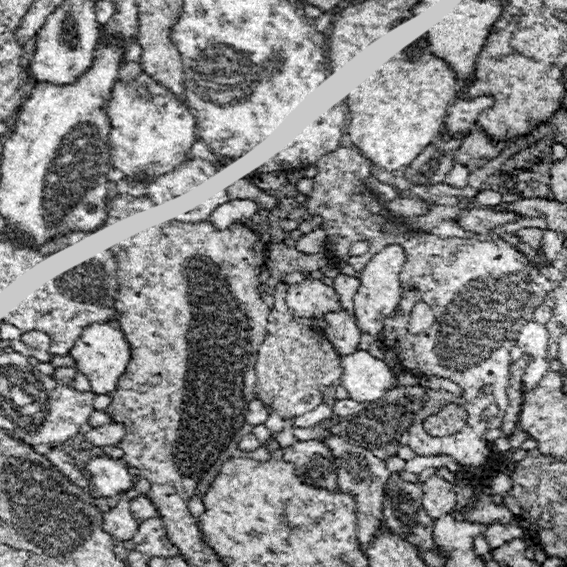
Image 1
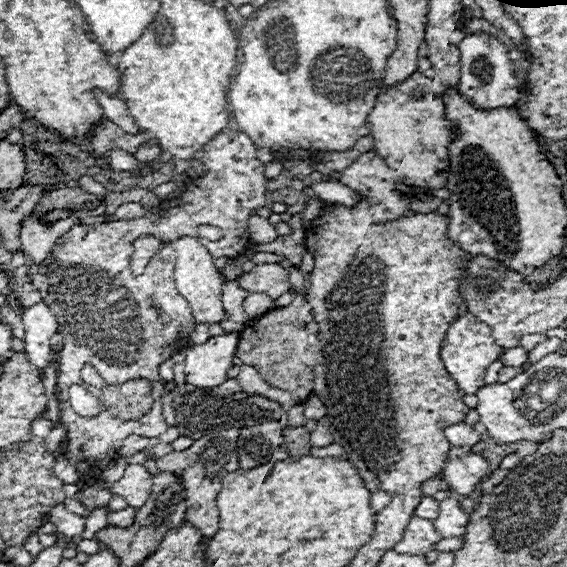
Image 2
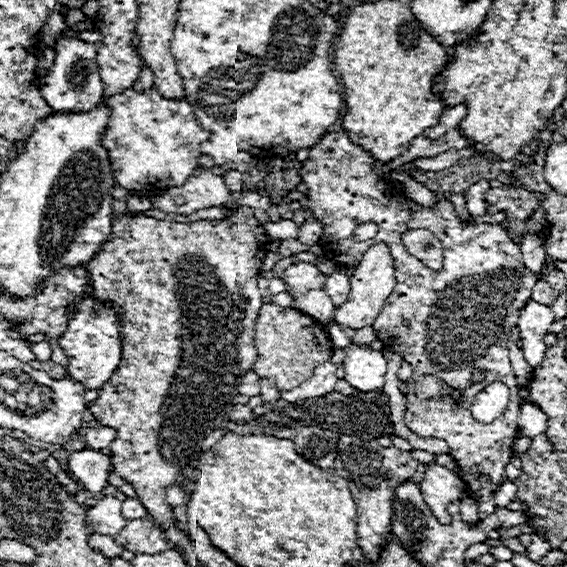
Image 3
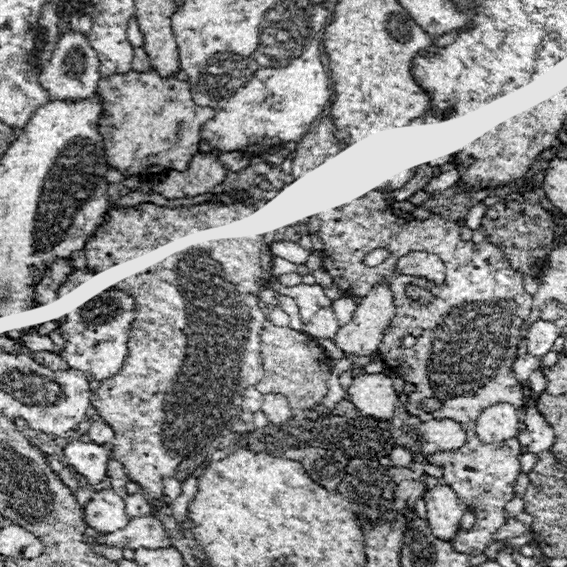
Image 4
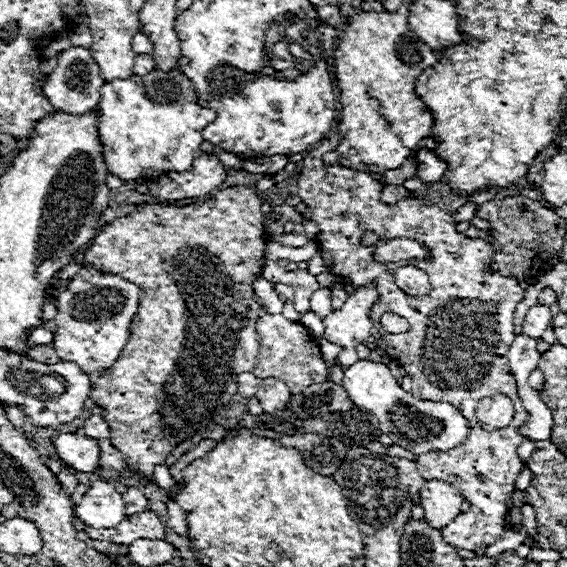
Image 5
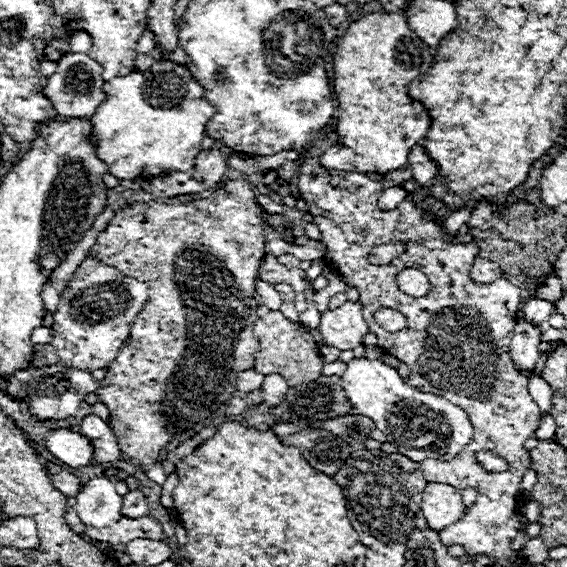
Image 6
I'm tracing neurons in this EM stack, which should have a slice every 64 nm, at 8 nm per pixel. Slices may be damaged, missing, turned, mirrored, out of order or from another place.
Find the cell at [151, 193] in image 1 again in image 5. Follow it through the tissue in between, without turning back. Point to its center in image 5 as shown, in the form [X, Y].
[209, 173]

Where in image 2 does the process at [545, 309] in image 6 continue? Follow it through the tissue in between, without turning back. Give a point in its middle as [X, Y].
[39, 325]

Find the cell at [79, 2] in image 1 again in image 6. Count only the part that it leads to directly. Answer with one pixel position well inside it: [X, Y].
[76, 90]

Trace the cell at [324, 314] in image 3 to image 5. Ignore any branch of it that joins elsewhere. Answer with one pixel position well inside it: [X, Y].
[319, 305]

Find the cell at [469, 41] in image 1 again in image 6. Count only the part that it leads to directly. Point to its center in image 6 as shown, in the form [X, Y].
[431, 19]

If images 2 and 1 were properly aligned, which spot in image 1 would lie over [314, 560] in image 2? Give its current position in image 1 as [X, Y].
[256, 561]

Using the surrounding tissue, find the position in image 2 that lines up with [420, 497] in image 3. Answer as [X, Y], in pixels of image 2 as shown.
[151, 496]

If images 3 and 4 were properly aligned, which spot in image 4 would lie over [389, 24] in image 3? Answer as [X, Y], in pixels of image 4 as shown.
[378, 11]

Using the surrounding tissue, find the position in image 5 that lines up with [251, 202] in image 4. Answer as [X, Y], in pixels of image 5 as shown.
[255, 210]

